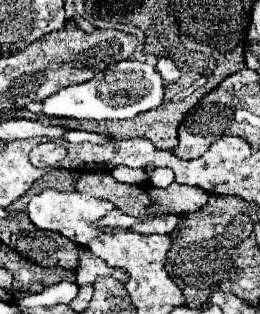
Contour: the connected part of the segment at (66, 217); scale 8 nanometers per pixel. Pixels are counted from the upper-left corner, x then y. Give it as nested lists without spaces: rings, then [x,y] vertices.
[[[44,190],[42,194],[38,194],[36,198],[30,200],[28,216],[36,228],[58,232],[58,234],[66,236],[68,240],[72,240],[80,246],[86,246],[88,240],[92,240],[92,236],[100,236],[100,232],[108,230],[108,226],[92,226],[92,224],[100,222],[112,208],[114,208],[114,204],[108,200],[102,200],[102,198],[92,198],[92,196],[78,194],[78,192]]]

